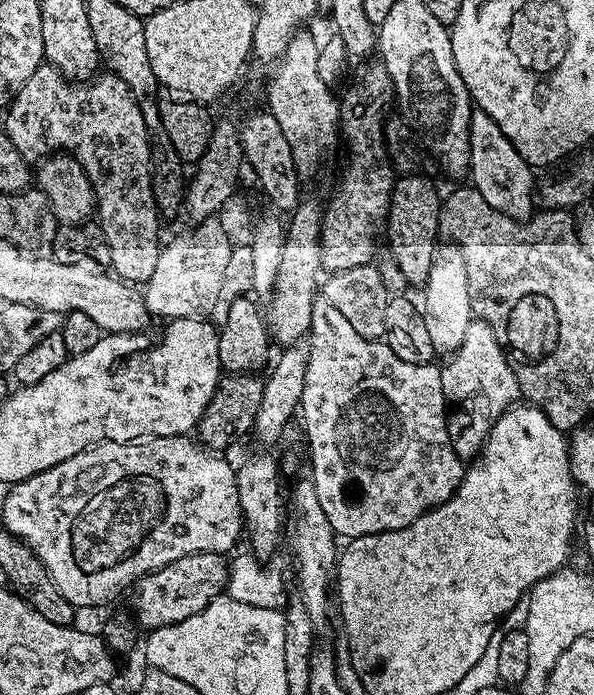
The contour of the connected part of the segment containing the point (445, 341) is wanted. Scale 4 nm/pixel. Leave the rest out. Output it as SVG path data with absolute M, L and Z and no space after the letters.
M444 242L437 247L434 262L430 266L428 281L422 285L422 292L424 292L422 311L426 331L430 334L430 342L434 342L437 353L455 352L458 346L462 346L462 338L466 338L466 330L474 319L470 302L470 286L466 282L466 262L462 262L462 254L455 244Z

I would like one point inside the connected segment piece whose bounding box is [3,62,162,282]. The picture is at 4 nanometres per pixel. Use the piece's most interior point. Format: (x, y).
(99, 124)

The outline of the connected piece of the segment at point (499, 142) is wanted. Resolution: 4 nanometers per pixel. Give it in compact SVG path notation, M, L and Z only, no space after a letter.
M473 111L468 137L470 138L468 170L471 187L476 188L478 194L482 194L482 198L486 198L490 206L494 206L494 210L513 216L516 220L527 221L534 212L533 165L526 163L522 154L516 152L516 147L510 142L510 138L502 134L500 127L485 112Z

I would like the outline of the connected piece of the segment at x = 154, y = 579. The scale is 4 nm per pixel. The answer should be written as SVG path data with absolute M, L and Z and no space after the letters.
M199 552L186 558L178 558L162 566L157 572L146 573L132 585L131 615L135 623L144 630L182 622L206 610L206 606L210 606L210 602L214 602L214 598L227 589L228 573L229 561L218 552Z

